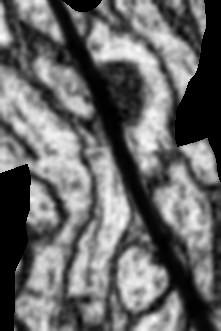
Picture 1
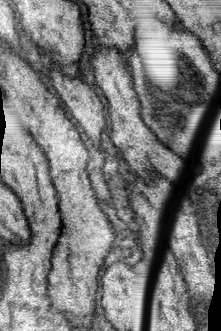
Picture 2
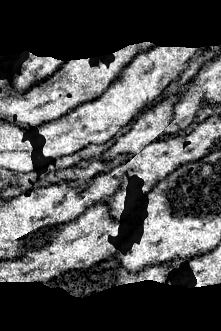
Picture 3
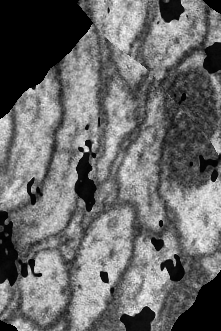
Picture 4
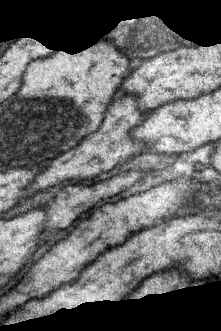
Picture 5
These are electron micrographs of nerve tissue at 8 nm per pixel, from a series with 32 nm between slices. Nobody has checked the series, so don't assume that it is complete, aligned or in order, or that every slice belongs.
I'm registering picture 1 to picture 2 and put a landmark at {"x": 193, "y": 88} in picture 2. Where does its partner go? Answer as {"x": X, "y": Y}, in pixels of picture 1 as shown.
{"x": 139, "y": 94}

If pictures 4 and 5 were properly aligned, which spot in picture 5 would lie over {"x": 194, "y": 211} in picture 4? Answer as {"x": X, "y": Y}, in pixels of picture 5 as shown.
{"x": 87, "y": 87}

